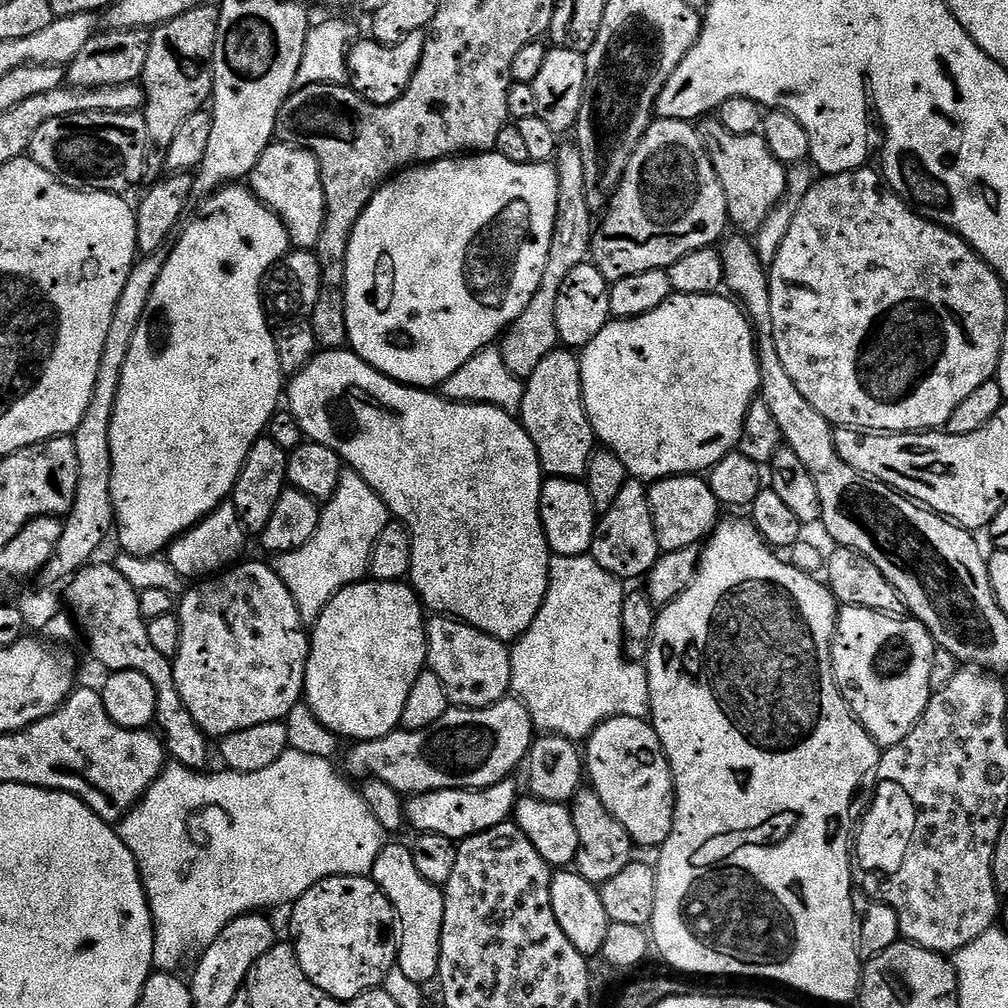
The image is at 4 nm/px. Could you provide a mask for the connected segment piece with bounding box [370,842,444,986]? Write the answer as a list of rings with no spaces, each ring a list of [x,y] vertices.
[[[385,843],[384,848],[378,854],[378,862],[374,862],[370,873],[370,879],[384,891],[386,898],[392,903],[392,909],[396,912],[398,921],[398,966],[406,978],[411,978],[422,986],[435,981],[440,975],[440,939],[442,938],[442,918],[444,917],[444,894],[437,885],[426,882],[414,866],[414,854],[407,843]]]

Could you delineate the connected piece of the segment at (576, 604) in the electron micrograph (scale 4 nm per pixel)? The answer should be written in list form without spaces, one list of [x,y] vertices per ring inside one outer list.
[[[553,555],[548,575],[548,593],[542,610],[519,640],[511,645],[512,687],[515,699],[523,702],[533,725],[541,733],[564,736],[573,742],[587,741],[592,731],[616,716],[648,720],[652,714],[648,670],[643,663],[624,655],[622,606],[626,588],[591,555]]]

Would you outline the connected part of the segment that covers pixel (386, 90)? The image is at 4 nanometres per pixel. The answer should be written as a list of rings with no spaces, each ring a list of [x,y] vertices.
[[[424,32],[410,34],[409,37],[397,44],[379,44],[371,38],[357,39],[348,50],[348,80],[352,91],[358,93],[363,100],[370,101],[371,104],[398,102],[398,98],[402,98],[402,94],[406,94],[406,90],[410,86],[410,82],[418,70],[418,62],[422,62],[425,39]]]

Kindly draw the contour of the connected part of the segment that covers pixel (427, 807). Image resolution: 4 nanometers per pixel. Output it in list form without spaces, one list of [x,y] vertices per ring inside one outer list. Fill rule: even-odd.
[[[509,778],[498,782],[492,788],[483,790],[469,790],[467,788],[447,788],[441,792],[426,792],[416,794],[407,801],[406,804],[406,820],[409,825],[416,827],[417,833],[421,832],[437,832],[446,838],[457,842],[464,840],[468,836],[473,836],[479,832],[490,830],[494,826],[505,823],[513,815],[518,799],[516,793],[515,779]]]

